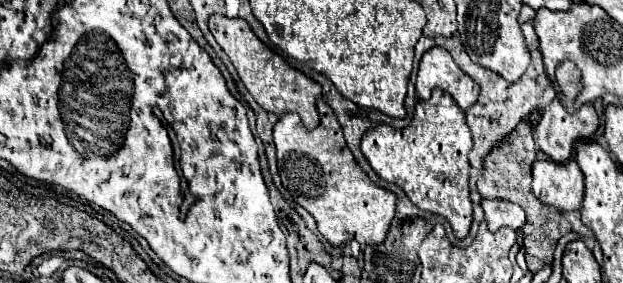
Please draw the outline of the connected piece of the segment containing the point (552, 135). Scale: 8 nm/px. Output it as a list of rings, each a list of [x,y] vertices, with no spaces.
[[[553,99],[541,113],[535,125],[535,143],[553,161],[567,161],[573,153],[573,145],[579,139],[591,137],[599,127],[599,117],[591,103],[583,105],[575,113],[567,113],[559,99]]]

